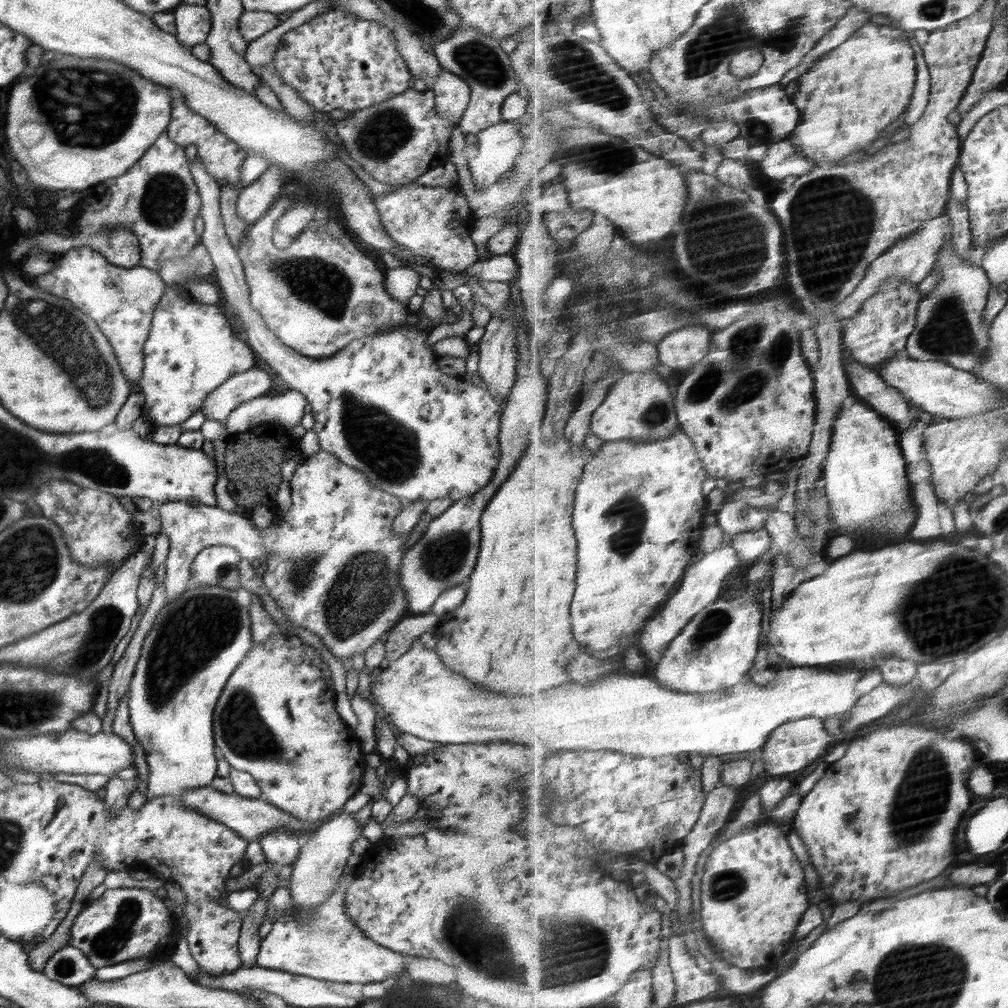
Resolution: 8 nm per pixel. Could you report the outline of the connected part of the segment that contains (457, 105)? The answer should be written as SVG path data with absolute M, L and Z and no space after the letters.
M442 69L429 87L434 91L438 115L448 119L452 126L458 126L471 96L468 84L457 74Z

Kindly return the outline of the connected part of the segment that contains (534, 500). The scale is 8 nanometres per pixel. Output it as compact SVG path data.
M536 435L529 440L514 471L492 495L480 517L480 554L470 576L470 586L465 590L466 598L454 610L456 619L441 623L433 633L437 638L433 650L450 670L498 694L542 694L570 680L566 666L584 649L572 628L572 602L579 574L579 538L572 518L576 492L593 457L585 446L575 446L565 436L549 442Z

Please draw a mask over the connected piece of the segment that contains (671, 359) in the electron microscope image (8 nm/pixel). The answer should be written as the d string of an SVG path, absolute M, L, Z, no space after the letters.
M688 327L670 334L658 344L662 364L686 373L703 362L712 352L712 336L708 328Z

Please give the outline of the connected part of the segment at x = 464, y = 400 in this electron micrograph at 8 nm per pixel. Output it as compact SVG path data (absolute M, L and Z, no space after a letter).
M200 158L192 160L188 164L188 168L190 168L190 174L192 174L192 178L194 178L194 184L196 184L198 194L201 198L199 216L202 218L202 222L204 222L204 231L200 235L200 238L202 238L202 244L208 249L208 254L214 264L214 276L216 276L216 282L218 282L217 288L219 288L219 295L221 295L222 298L226 300L226 304L232 308L232 312L234 313L233 320L236 320L239 325L239 333L244 341L250 345L250 348L255 354L270 365L270 368L274 370L278 375L278 378L286 382L288 388L294 389L306 397L308 404L310 404L311 413L314 414L314 427L312 430L316 434L318 443L320 444L320 450L334 454L338 457L340 462L364 472L364 475L368 477L368 480L370 480L374 486L380 487L380 489L392 495L396 495L396 497L405 501L405 503L418 499L431 501L437 498L446 497L453 501L457 501L464 497L471 497L476 491L486 486L486 484L490 482L490 479L492 479L492 475L496 472L496 465L498 465L498 461L500 460L499 441L497 437L499 436L500 430L500 417L502 416L503 409L502 404L496 401L486 388L477 387L472 382L466 380L465 376L453 377L441 372L437 364L438 357L436 351L432 349L432 345L426 343L429 337L429 332L418 330L417 327L406 326L402 328L393 328L393 330L380 332L374 336L364 336L363 338L352 340L348 345L344 346L344 349L336 351L333 356L329 356L329 358L324 358L323 360L308 358L286 346L272 332L270 332L270 330L264 325L261 317L249 306L248 284L246 284L246 280L244 280L244 266L238 256L236 248L234 248L234 245L232 245L227 237L224 222L220 214L220 188L218 182L208 174L206 169L204 169L204 165L202 165Z

